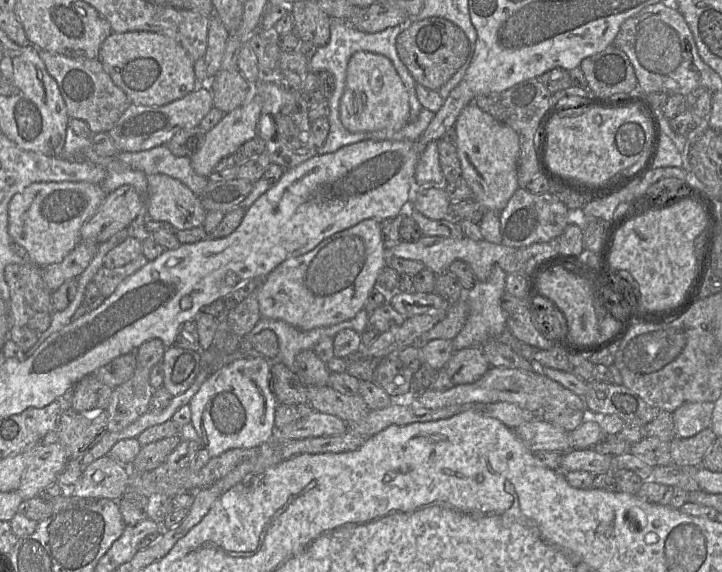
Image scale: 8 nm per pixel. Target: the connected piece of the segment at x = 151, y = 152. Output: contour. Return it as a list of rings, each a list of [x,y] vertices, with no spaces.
[[[167,145],[137,152],[119,152],[117,158],[130,167],[148,175],[165,174],[180,180],[194,194],[201,195],[207,186],[208,177],[195,173],[190,157],[178,157],[171,153]]]

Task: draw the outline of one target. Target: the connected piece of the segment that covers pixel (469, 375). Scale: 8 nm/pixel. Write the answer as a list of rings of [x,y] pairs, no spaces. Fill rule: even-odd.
[[[467,347],[454,352],[443,368],[454,385],[479,380],[491,367],[480,347]]]

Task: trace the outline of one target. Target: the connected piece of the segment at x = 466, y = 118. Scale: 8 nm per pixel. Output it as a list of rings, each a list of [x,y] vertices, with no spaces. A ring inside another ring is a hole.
[[[474,102],[463,108],[454,127],[458,135],[456,148],[462,177],[472,189],[473,199],[486,210],[501,212],[519,188],[519,135],[510,126],[481,110]]]

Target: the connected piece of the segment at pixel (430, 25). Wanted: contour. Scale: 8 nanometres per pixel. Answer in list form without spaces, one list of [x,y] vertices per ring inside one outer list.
[[[430,17],[414,21],[396,39],[398,56],[414,80],[438,91],[466,62],[470,42],[464,31],[453,22],[442,17]]]

